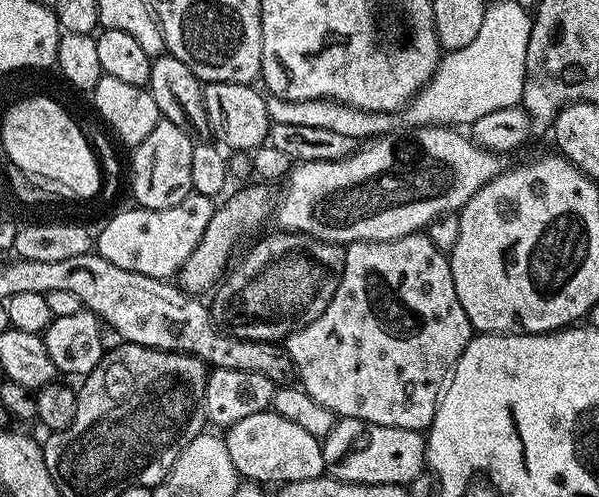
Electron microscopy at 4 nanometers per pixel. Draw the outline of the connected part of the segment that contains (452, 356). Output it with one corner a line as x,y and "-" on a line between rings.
422,231
396,240
358,240
346,245
341,282
329,306
325,306
325,314
321,314
317,322
309,322
309,326
287,337
285,349
295,367
298,383
307,391
309,398
333,410
336,417
361,418
365,422
377,422
377,426
397,426
401,430
423,432
431,427
440,395
472,335
473,329
469,318
465,310
461,310
461,302
457,298
457,286
453,286
453,270
448,253
437,250
437,246
433,246
433,242
427,237
426,231

